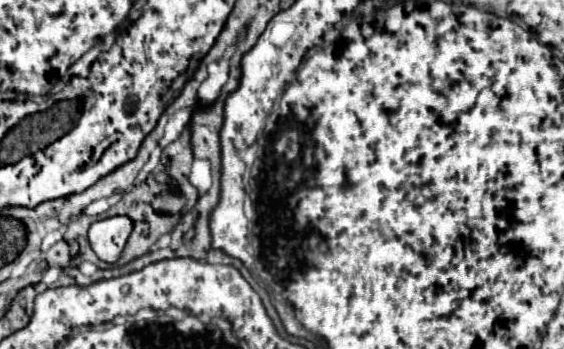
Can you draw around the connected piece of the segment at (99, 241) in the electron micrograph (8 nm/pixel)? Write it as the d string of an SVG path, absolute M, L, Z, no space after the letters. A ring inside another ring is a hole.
M111 216L111 218L105 218L105 220L99 220L99 222L91 224L89 242L91 242L95 254L103 262L113 264L119 258L131 230L133 230L131 218Z

